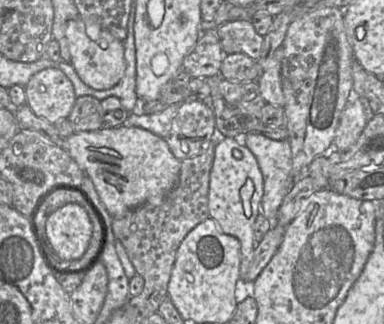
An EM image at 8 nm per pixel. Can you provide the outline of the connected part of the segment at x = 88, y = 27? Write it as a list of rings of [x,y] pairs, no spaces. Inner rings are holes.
[[[77,18],[67,22],[65,37],[70,52],[70,64],[79,78],[95,90],[107,90],[114,87],[124,76],[126,63],[124,59],[124,42],[115,38],[91,20]]]

